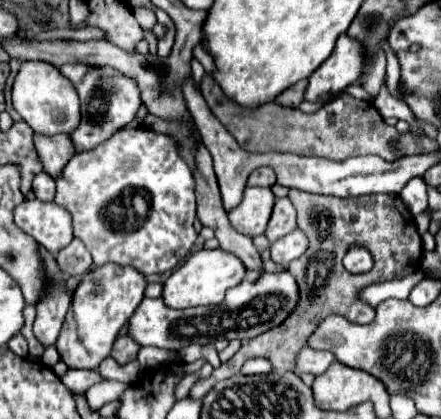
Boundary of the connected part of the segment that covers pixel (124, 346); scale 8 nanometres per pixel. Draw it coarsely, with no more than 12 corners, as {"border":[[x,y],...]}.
{"border":[[121,334],[111,350],[119,364],[137,358],[141,350],[131,336]]}

